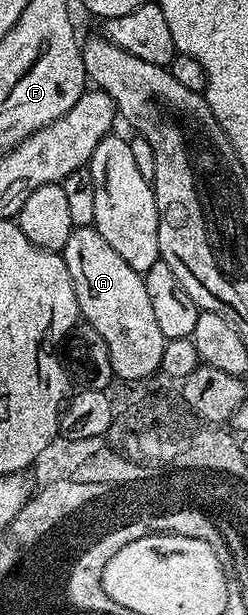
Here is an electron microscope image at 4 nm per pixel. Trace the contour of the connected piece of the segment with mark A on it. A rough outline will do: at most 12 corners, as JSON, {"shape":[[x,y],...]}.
{"shape":[[91,227],[61,251],[115,378],[161,370],[143,274]]}

